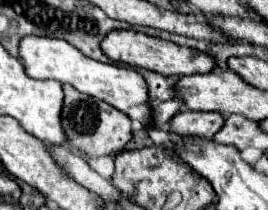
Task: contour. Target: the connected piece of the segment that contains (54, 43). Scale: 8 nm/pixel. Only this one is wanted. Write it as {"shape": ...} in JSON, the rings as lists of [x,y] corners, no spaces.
{"shape":[[[27,35],[19,41],[19,59],[25,67],[25,73],[33,79],[55,79],[59,83],[69,83],[77,91],[91,95],[95,99],[101,99],[115,109],[123,111],[131,119],[137,119],[143,123],[143,127],[149,127],[151,121],[151,105],[147,103],[147,83],[145,79],[129,67],[117,67],[113,63],[99,63],[95,59],[85,57],[79,49],[75,49],[71,43],[63,39],[53,37],[35,37]]]}

